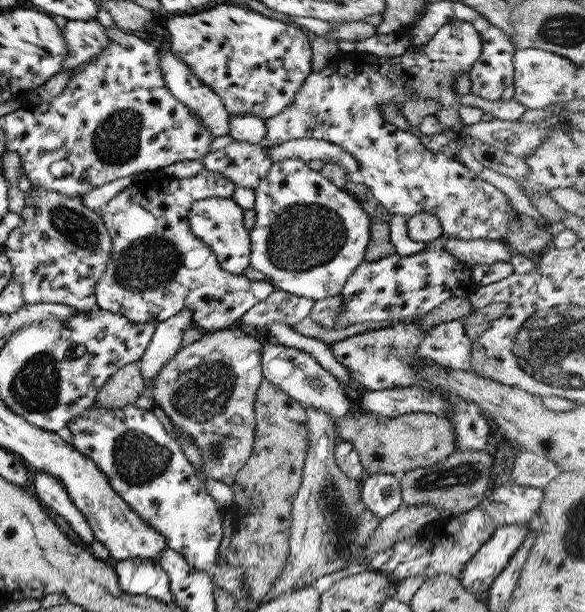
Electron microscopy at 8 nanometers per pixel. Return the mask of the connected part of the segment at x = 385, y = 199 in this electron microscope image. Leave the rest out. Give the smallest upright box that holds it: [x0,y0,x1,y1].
[264,20,511,241]

